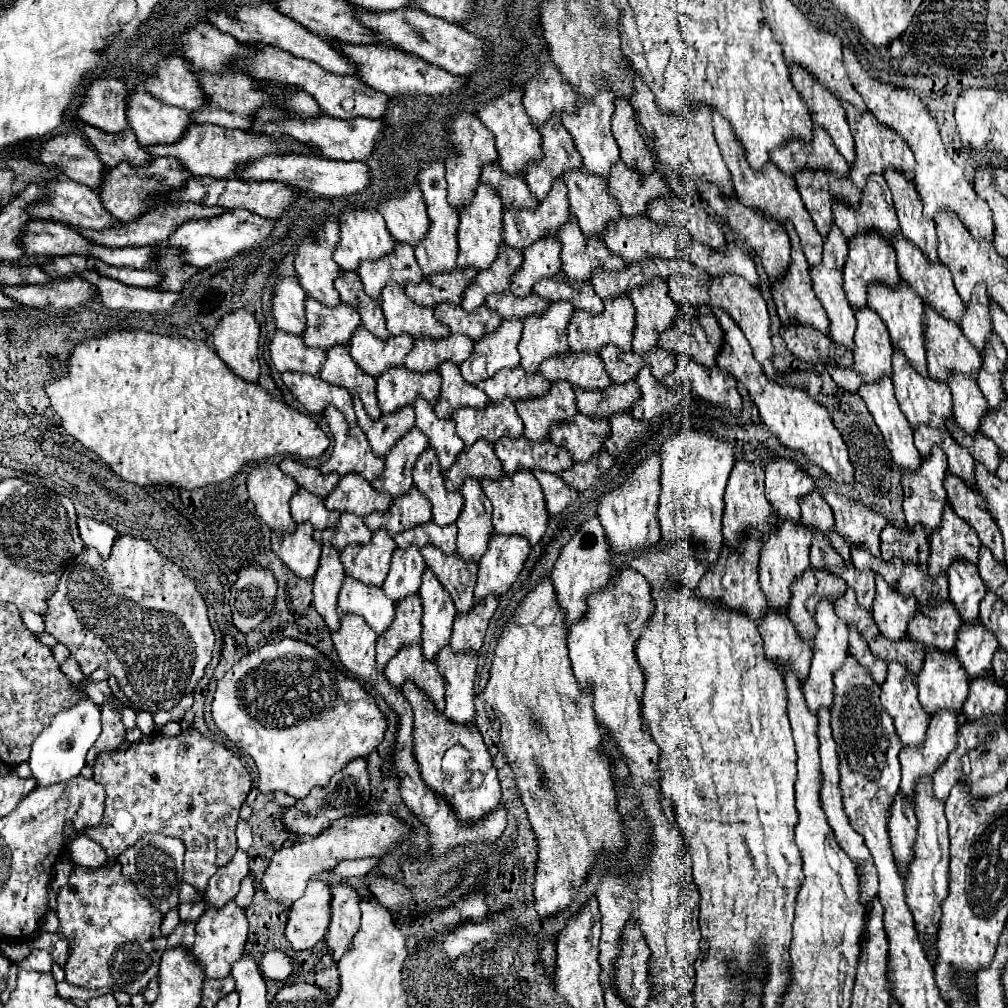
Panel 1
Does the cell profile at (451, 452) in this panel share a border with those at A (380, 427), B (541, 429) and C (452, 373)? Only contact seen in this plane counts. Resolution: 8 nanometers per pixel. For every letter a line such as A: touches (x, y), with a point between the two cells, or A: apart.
A: touches (414, 415)
B: apart
C: touches (438, 415)

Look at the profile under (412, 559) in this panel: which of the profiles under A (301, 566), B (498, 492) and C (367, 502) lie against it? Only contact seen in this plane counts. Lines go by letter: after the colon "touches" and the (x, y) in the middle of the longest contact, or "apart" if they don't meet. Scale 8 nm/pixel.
A: apart
B: apart
C: apart

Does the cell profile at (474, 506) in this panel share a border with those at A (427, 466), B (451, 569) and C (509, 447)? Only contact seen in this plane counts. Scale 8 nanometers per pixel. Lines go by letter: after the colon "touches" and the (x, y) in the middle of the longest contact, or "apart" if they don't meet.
A: touches (462, 505)
B: touches (464, 557)
C: apart

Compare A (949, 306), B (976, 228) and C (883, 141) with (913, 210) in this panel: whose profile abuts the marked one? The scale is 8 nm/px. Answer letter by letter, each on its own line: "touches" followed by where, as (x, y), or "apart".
A: touches (917, 246)
B: touches (921, 202)
C: touches (898, 170)

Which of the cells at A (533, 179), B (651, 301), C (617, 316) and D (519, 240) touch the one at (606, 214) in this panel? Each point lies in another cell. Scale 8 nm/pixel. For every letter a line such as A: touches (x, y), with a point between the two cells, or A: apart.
A: touches (571, 169)
B: apart
C: apart
D: touches (567, 193)

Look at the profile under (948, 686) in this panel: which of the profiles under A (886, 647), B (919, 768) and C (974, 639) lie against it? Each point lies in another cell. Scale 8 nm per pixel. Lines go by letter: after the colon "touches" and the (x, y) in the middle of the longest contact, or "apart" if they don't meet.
A: touches (922, 663)
B: touches (943, 708)
C: touches (961, 663)

